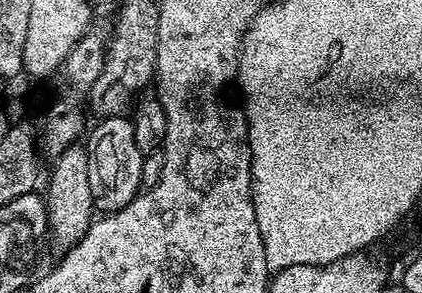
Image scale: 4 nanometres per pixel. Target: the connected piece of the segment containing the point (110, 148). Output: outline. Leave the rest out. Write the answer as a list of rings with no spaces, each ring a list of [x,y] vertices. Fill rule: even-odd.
[[[126,115],[102,118],[85,138],[89,162],[89,186],[96,211],[116,212],[132,203],[143,186],[144,153],[137,150],[134,121]]]

